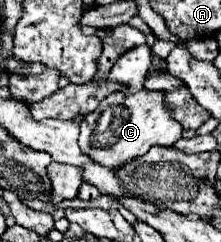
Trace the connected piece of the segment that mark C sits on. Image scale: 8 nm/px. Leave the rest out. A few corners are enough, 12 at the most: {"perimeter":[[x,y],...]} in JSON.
{"perimeter":[[113,92],[83,118],[79,146],[117,168],[183,126],[165,92]]}

